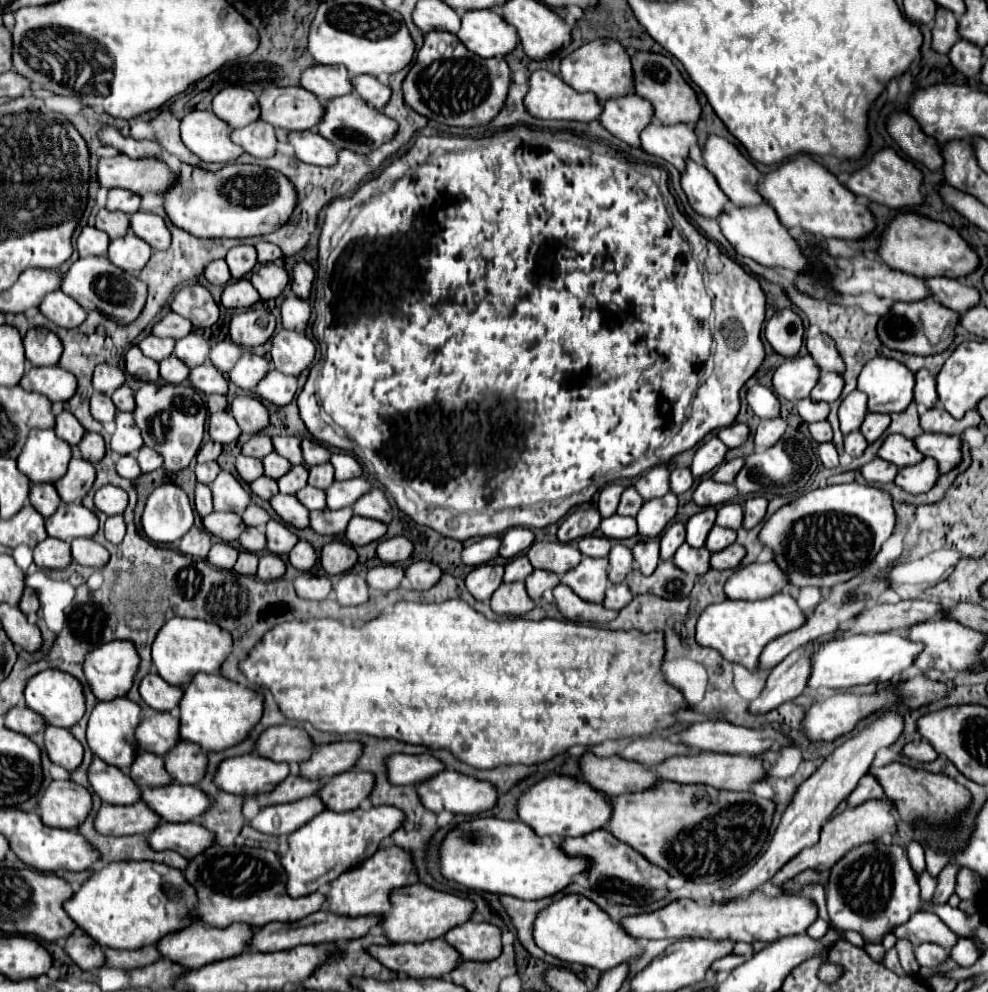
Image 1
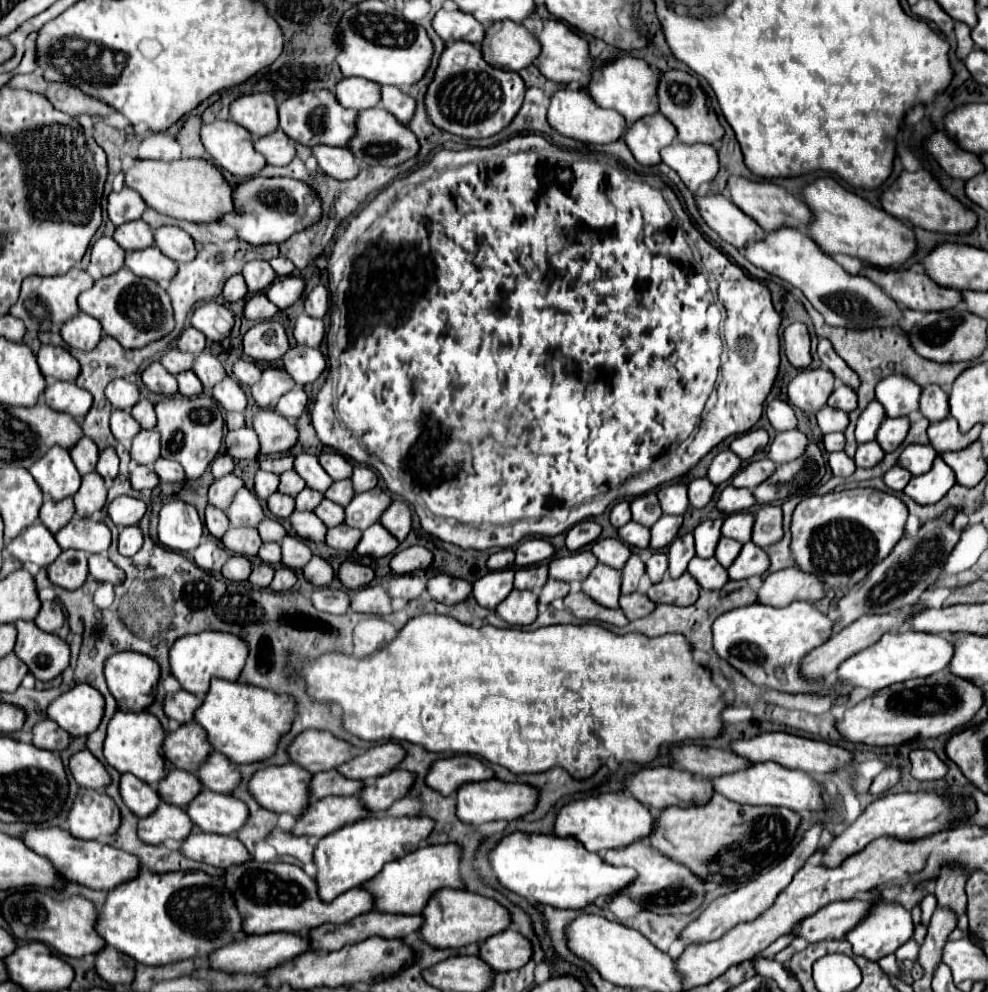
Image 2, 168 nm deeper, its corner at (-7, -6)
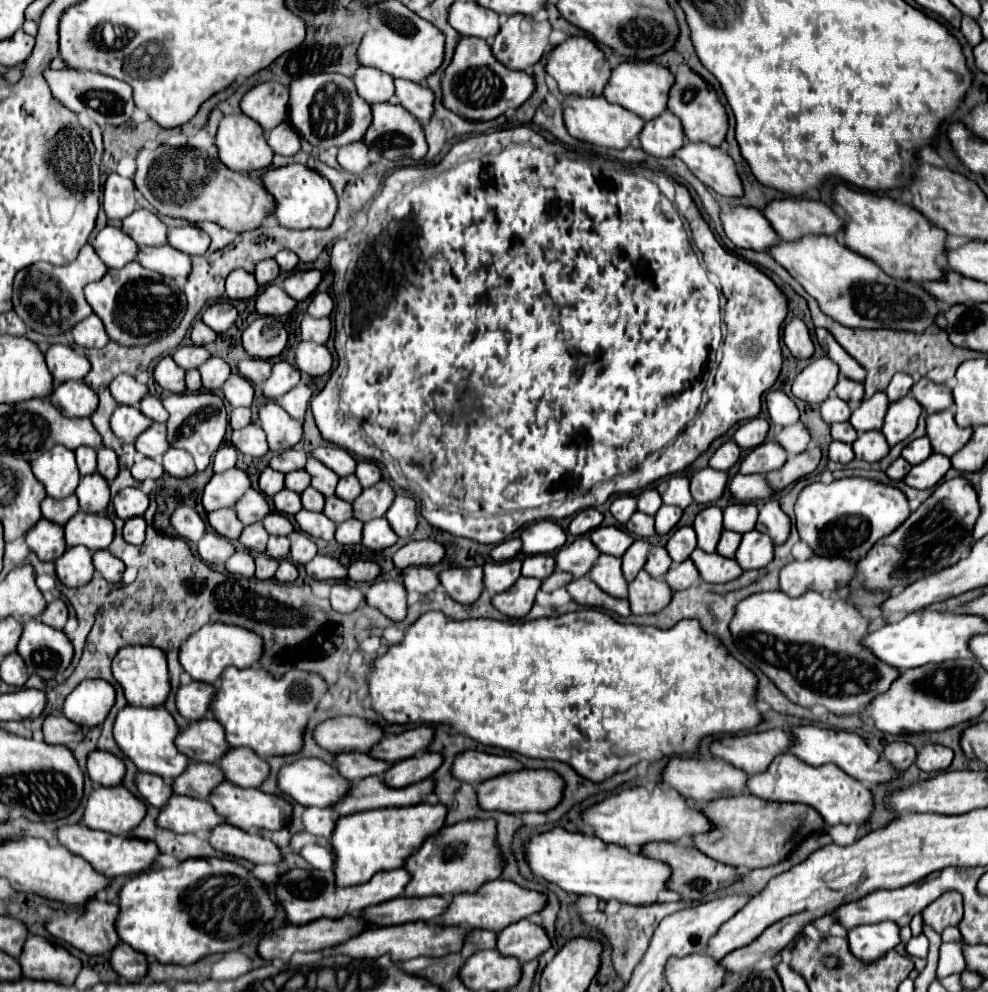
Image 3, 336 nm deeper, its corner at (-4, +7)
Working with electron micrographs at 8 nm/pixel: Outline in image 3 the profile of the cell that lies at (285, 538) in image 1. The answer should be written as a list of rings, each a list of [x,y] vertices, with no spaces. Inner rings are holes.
[[[292,532],[290,536],[290,542],[292,542],[292,552],[290,552],[290,556],[292,556],[292,560],[296,562],[296,564],[308,564],[310,562],[310,558],[314,558],[316,556],[316,544],[314,544],[314,540],[310,538],[310,536],[306,536],[304,532]]]

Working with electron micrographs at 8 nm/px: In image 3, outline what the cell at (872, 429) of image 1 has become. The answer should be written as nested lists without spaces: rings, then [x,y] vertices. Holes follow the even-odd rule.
[[[910,394],[904,396],[902,400],[892,402],[882,428],[888,444],[896,446],[898,442],[906,440],[918,426],[920,414],[922,414],[922,406]]]

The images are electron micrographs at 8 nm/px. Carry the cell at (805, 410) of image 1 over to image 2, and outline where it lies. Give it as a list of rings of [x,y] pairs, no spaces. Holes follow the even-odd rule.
[[[823,407],[821,411],[817,411],[817,425],[821,429],[821,433],[833,433],[833,431],[845,431],[849,419],[843,411],[837,411],[833,407]]]

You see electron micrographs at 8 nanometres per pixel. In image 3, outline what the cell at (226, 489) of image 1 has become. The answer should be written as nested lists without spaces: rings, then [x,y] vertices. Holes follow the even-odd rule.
[[[252,488],[242,496],[242,500],[234,508],[238,512],[238,518],[246,526],[250,526],[254,522],[262,522],[262,516],[270,514],[270,504],[268,504],[266,496],[262,492],[252,490]]]

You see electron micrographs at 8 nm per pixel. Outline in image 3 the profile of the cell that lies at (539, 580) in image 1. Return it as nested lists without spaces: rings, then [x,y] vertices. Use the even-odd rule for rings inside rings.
[[[554,572],[552,576],[548,576],[544,582],[542,582],[542,590],[544,592],[554,592],[556,588],[562,588],[562,586],[568,586],[572,582],[572,576],[568,572]]]

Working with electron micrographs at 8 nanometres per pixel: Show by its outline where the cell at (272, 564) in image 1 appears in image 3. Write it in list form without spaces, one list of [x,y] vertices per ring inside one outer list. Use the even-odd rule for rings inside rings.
[[[280,560],[280,568],[276,572],[278,582],[294,582],[298,578],[298,570],[290,560]]]

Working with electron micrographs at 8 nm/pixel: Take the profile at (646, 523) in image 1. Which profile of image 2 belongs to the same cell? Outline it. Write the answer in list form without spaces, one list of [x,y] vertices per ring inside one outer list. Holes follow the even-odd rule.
[[[661,515],[659,521],[651,527],[651,549],[663,549],[671,545],[671,541],[677,537],[679,527],[683,525],[681,515]]]

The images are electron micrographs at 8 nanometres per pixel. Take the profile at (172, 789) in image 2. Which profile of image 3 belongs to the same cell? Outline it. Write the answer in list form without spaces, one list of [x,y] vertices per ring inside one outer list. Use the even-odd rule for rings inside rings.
[[[190,764],[182,776],[174,780],[174,792],[198,800],[208,800],[210,792],[226,780],[218,764]]]

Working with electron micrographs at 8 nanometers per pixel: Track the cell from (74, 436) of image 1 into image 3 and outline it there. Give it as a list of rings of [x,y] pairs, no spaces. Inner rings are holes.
[[[78,448],[76,462],[78,462],[78,470],[82,476],[94,474],[96,472],[96,450],[94,448]]]

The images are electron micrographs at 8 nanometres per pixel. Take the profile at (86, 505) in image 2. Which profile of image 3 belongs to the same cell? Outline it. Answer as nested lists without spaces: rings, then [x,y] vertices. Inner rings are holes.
[[[98,474],[84,476],[84,478],[80,478],[80,484],[76,488],[76,496],[80,500],[82,512],[98,514],[108,508],[110,488],[108,488],[108,482]]]

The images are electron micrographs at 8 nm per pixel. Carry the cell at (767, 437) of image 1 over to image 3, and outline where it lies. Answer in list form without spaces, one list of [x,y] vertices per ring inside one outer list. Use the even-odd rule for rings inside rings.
[[[796,422],[792,426],[786,426],[786,428],[780,428],[776,432],[776,442],[788,452],[788,454],[798,454],[798,452],[804,452],[808,446],[810,446],[810,432],[806,430],[806,426],[802,422]]]

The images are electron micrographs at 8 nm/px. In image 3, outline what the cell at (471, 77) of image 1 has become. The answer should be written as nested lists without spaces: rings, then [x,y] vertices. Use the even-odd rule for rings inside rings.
[[[462,36],[456,46],[452,64],[446,68],[446,74],[442,78],[444,106],[466,120],[494,120],[510,108],[520,108],[534,90],[534,76],[520,70],[510,70],[500,64],[490,52],[488,42],[482,38]]]

